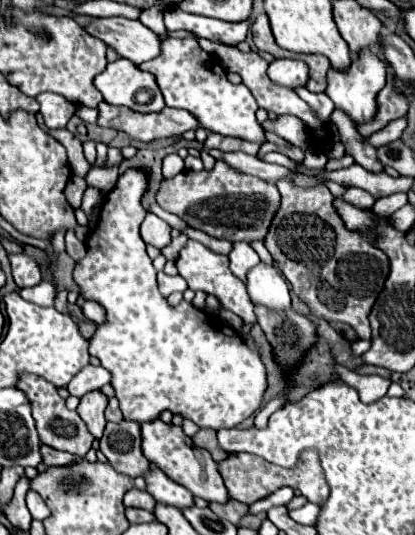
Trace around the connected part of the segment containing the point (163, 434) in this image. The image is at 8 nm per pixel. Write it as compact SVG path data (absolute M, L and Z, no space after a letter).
M157 419L153 423L143 423L141 433L143 433L145 457L151 463L155 463L159 469L163 469L173 481L187 487L195 497L203 497L207 501L217 501L217 503L223 501L225 503L229 499L225 485L223 485L223 479L217 471L217 463L213 461L209 451L201 451L199 447L193 447L191 439L183 433L181 427L165 425L161 419Z

